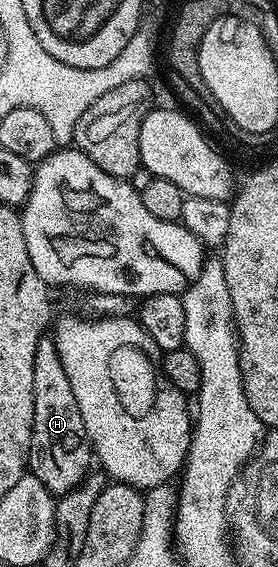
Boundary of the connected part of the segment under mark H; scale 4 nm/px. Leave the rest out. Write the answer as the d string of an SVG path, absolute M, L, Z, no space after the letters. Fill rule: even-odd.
M54 339L37 342L37 355L33 361L33 442L29 446L30 475L35 476L56 497L73 490L93 468L93 453L87 440L77 398L69 386L61 354L57 354Z

